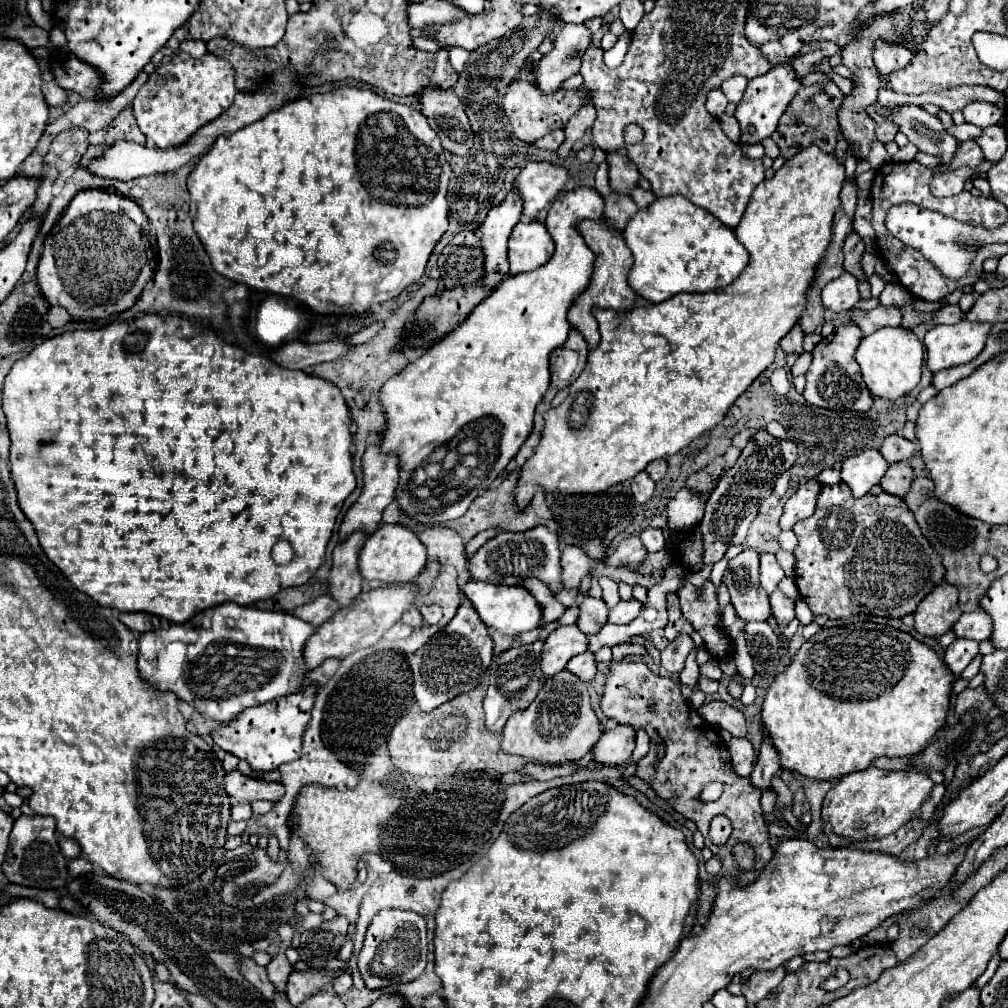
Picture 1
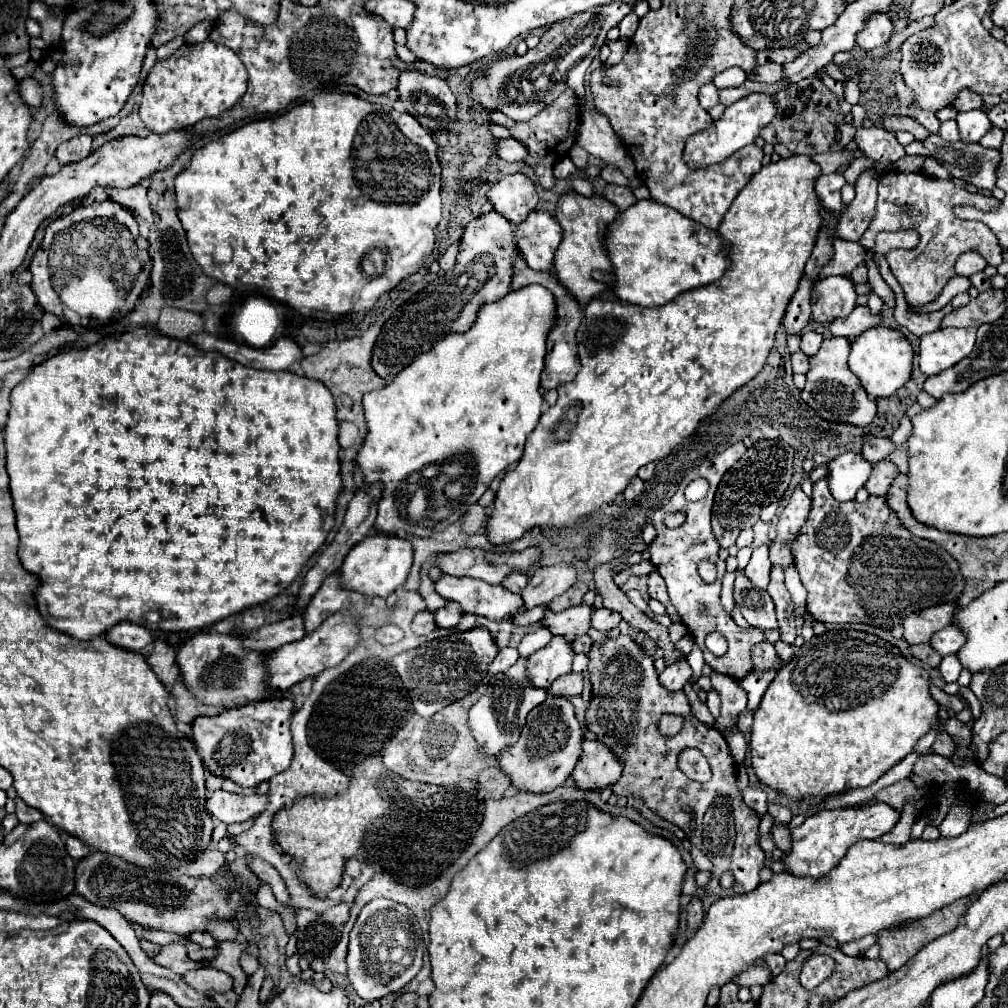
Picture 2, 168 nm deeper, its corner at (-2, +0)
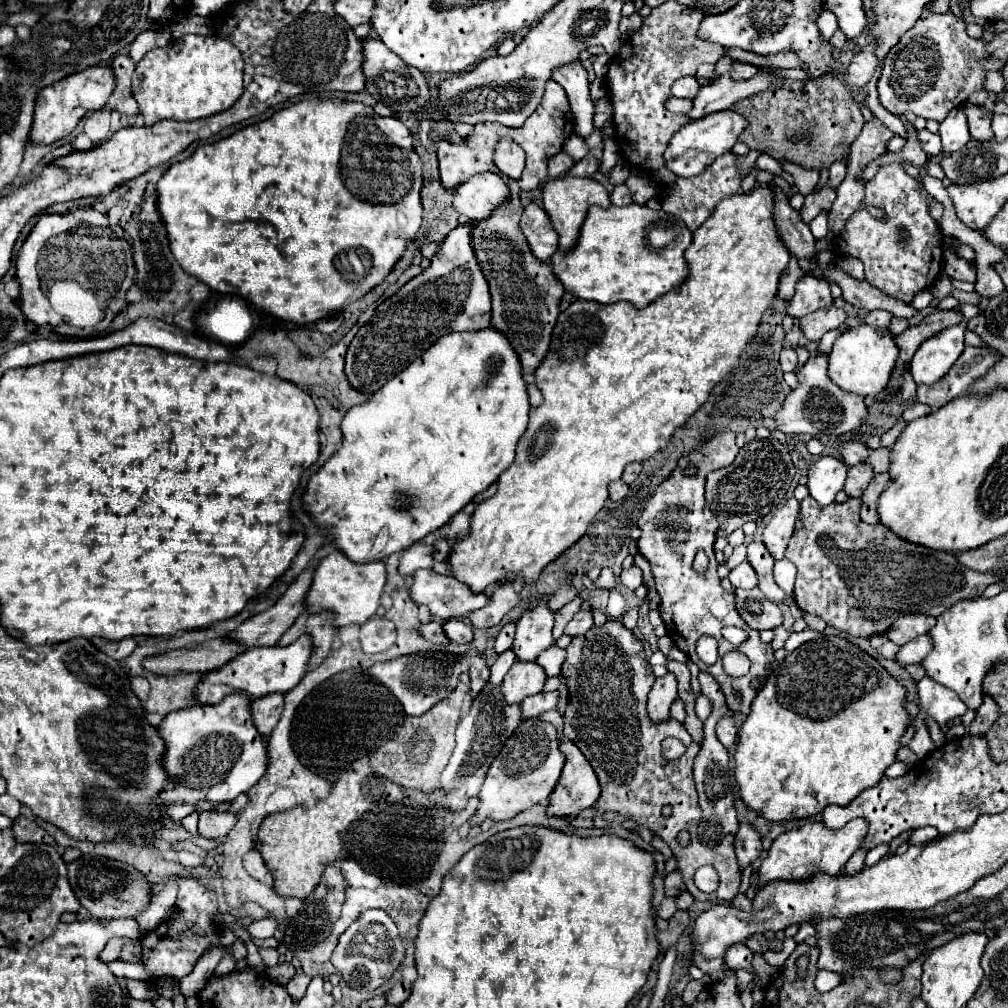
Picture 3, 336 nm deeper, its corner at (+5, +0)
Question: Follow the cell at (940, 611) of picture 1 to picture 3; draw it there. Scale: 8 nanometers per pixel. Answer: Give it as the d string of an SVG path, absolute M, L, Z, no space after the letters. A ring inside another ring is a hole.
M903 615L901 619L897 619L893 623L893 627L889 627L889 631L885 635L895 645L905 645L915 637L929 633L933 625L935 625L935 617L929 617L929 615Z

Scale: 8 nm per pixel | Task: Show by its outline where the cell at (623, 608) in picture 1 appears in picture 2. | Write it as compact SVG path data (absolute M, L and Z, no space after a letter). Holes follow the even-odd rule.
M594 609L594 613L592 613L592 627L600 629L600 631L610 631L610 629L618 627L620 621L622 621L622 615L612 609Z

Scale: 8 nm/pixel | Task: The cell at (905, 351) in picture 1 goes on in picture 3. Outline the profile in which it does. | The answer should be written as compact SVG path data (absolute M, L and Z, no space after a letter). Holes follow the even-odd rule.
M869 325L849 327L843 335L835 339L831 353L827 355L827 361L829 361L827 375L843 391L857 393L861 397L869 397L869 395L877 397L885 391L889 383L897 355L899 355L899 349L895 345L895 339L889 335L889 331L875 329Z

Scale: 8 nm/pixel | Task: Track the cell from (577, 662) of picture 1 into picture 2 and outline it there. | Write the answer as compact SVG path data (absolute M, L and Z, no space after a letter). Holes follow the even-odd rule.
M568 673L568 675L560 675L560 679L556 679L548 691L552 695L564 695L564 697L572 697L572 695L580 695L584 689L584 677L582 673Z

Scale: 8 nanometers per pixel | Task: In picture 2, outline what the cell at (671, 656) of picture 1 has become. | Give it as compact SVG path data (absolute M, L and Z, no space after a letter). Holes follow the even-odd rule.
M682 657L678 661L674 661L672 665L668 665L662 673L660 673L660 683L664 683L664 687L668 687L670 691L682 689L684 683L692 677L692 669L688 665L688 661Z

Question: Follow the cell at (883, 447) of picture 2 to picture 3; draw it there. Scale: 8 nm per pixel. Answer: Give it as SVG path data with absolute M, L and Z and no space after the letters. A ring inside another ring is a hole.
M851 441L851 443L845 443L841 447L841 459L847 463L847 465L859 465L867 459L869 455L869 449L865 447L865 443L857 443L857 441Z

